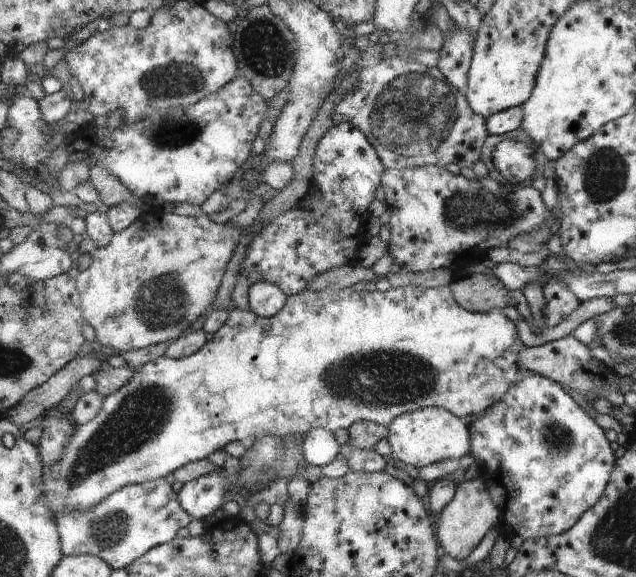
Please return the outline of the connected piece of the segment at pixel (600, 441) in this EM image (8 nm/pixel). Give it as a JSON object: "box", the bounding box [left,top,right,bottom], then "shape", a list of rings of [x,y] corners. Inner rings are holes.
{"box":[469,374,615,539],"shape":[[[539,374],[512,385],[505,397],[477,418],[469,429],[470,453],[480,465],[480,477],[486,484],[488,496],[500,509],[498,529],[510,538],[548,539],[564,534],[600,499],[615,466],[614,453],[598,423],[590,419],[558,383]]]}

